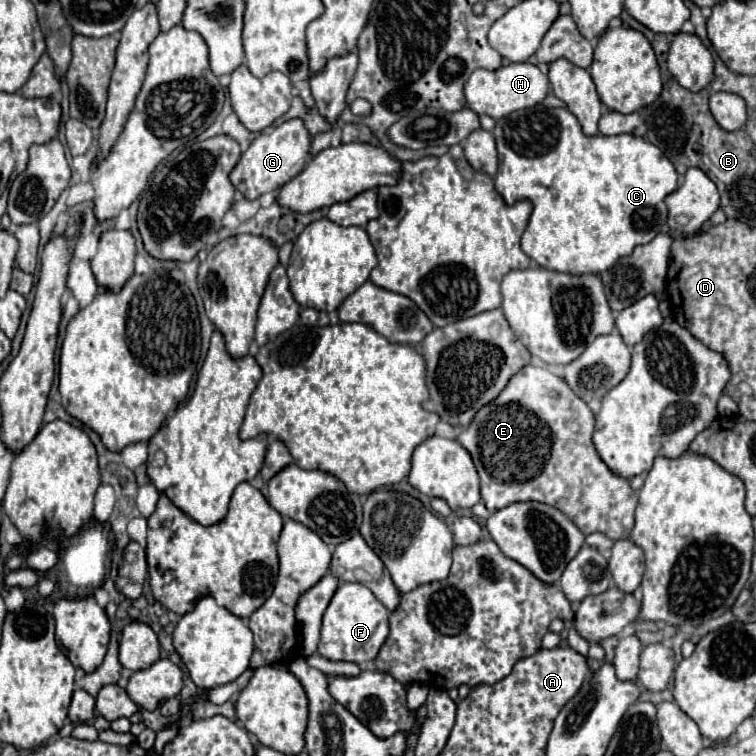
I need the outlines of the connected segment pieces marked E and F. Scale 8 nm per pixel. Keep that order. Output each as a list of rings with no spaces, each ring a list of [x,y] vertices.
[[[529,364],[513,376],[509,388],[505,388],[493,404],[487,404],[477,412],[473,424],[463,428],[457,440],[467,448],[475,462],[481,478],[481,500],[489,512],[497,512],[513,502],[543,502],[567,514],[585,536],[601,532],[611,540],[623,540],[629,538],[635,524],[637,494],[625,478],[615,476],[597,456],[591,442],[593,426],[595,416],[589,406],[575,396],[559,376],[551,374],[547,368]]]
[[[343,582],[323,614],[321,640],[317,652],[333,662],[343,660],[361,664],[377,658],[387,634],[389,634],[389,610],[373,596],[373,592],[367,586]]]

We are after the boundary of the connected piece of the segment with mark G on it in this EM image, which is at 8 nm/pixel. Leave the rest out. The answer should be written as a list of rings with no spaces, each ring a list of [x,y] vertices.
[[[299,118],[273,126],[261,132],[251,142],[249,150],[241,154],[239,162],[229,174],[229,180],[247,200],[257,200],[261,194],[287,184],[291,178],[295,178],[303,170],[303,166],[309,160],[309,144],[311,144],[311,136]]]

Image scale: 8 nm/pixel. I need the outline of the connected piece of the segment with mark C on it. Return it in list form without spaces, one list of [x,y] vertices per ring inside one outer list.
[[[543,104],[517,110],[497,120],[493,136],[499,159],[495,190],[505,204],[515,204],[519,200],[529,200],[533,204],[521,248],[541,268],[573,276],[601,276],[613,268],[619,258],[651,242],[667,222],[665,196],[677,188],[679,176],[667,156],[643,138],[633,134],[585,136],[581,124],[567,108],[547,108]]]

